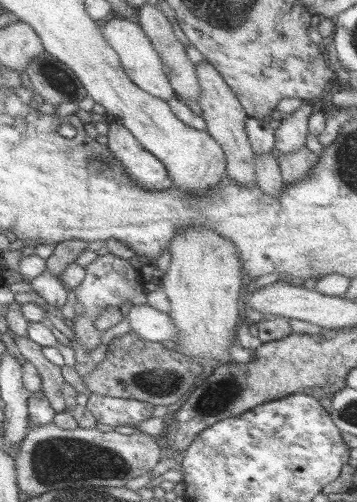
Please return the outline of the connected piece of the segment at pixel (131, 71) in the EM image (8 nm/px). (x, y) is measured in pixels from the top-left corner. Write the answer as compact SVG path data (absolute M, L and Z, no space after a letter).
M116 16L108 21L102 21L101 27L102 35L108 42L108 45L118 54L121 66L127 73L127 77L139 89L159 98L159 100L165 100L165 102L176 96L169 84L159 53L156 51L156 48L153 48L152 42L138 23Z

